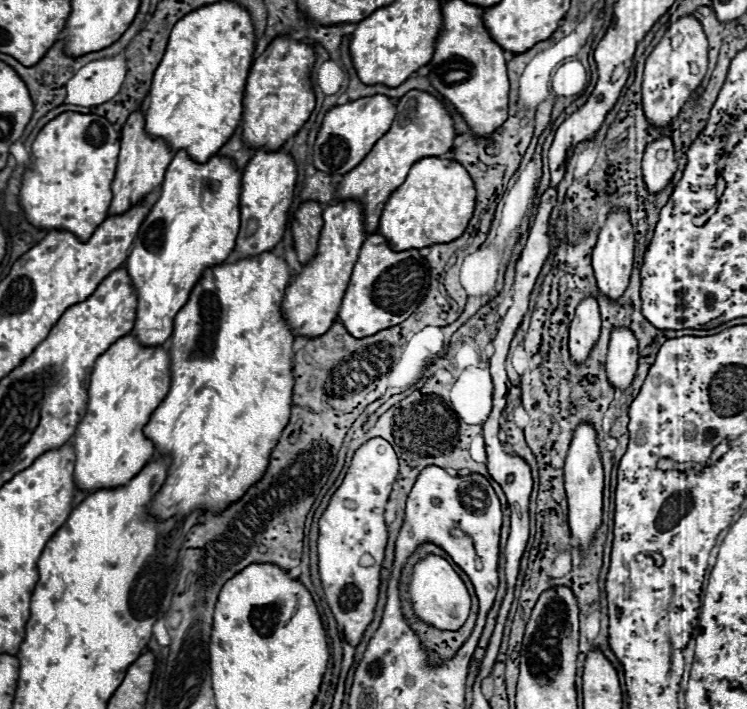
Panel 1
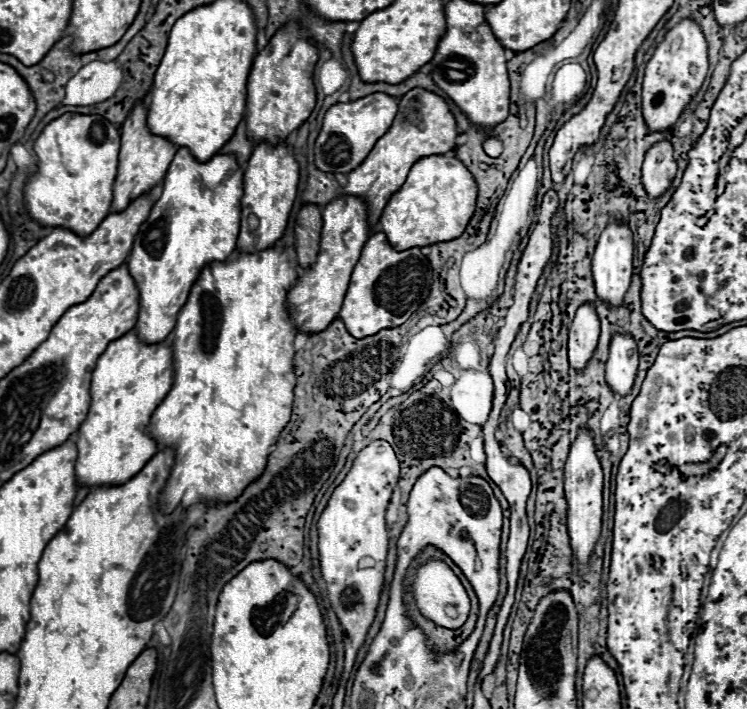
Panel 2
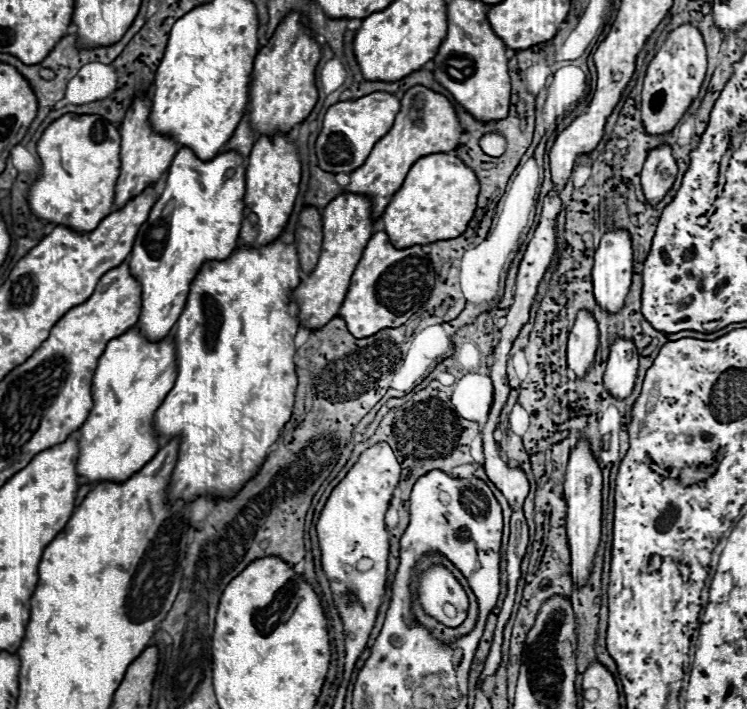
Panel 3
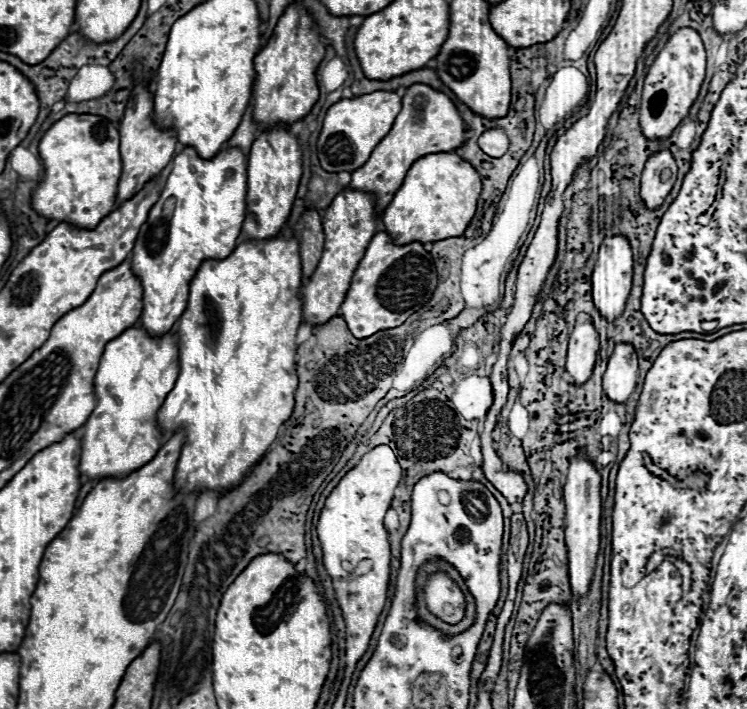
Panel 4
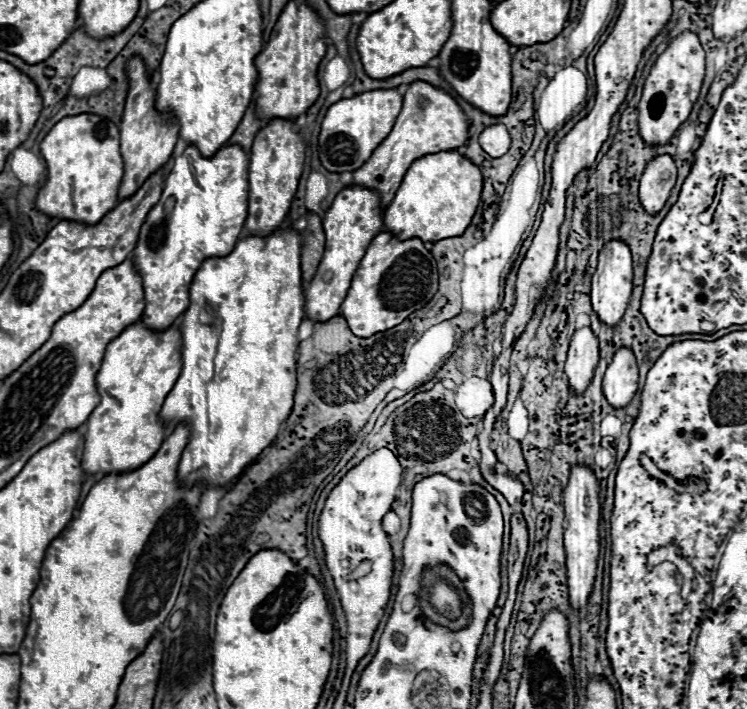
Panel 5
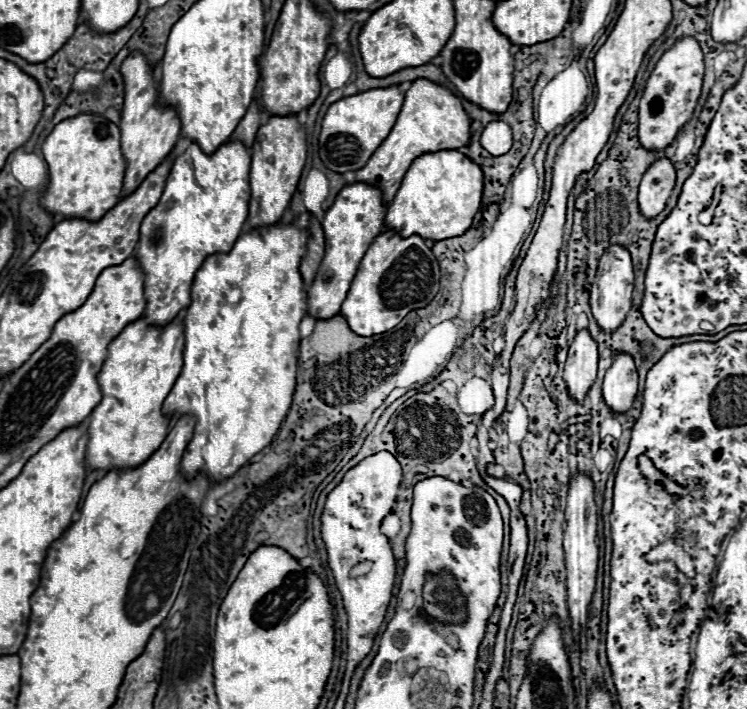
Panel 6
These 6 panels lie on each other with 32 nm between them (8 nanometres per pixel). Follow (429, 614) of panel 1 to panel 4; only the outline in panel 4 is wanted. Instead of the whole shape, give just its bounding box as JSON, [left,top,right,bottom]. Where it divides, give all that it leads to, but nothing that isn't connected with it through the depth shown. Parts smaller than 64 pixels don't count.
[424,572,464,624]

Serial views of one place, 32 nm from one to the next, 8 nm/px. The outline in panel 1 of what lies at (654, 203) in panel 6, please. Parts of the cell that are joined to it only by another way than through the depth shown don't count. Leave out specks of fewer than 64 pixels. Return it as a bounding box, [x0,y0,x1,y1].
[642,136,676,194]

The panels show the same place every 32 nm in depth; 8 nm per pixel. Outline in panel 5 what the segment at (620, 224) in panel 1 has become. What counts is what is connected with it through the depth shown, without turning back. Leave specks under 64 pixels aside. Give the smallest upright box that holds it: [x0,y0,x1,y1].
[590,240,632,328]

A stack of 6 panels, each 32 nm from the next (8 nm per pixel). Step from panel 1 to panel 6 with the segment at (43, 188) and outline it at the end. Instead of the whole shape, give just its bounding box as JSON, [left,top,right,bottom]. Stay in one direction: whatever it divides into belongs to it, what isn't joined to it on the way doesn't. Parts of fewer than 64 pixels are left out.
[40,114,126,220]

